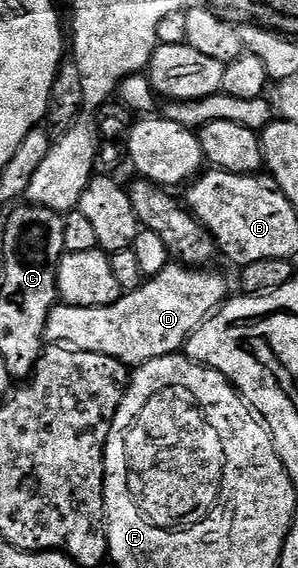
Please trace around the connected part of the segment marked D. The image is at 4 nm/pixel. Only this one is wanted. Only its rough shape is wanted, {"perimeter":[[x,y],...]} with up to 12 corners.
{"perimeter":[[210,268],[94,309],[60,304],[58,344],[128,367],[178,354],[228,300]]}

